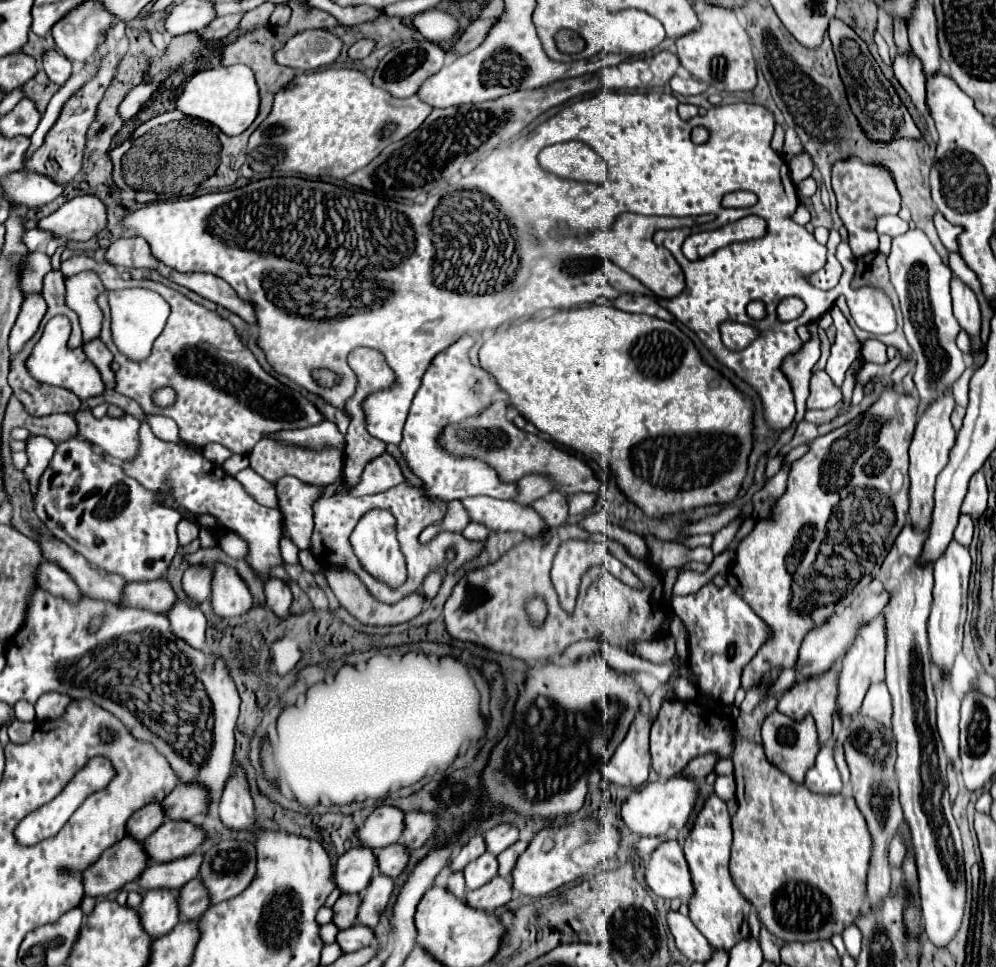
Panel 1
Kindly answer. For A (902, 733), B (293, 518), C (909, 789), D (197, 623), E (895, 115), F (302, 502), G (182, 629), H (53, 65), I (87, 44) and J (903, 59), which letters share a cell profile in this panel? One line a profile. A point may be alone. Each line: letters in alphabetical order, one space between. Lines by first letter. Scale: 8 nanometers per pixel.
A C
B F
D G
E
H
I
J

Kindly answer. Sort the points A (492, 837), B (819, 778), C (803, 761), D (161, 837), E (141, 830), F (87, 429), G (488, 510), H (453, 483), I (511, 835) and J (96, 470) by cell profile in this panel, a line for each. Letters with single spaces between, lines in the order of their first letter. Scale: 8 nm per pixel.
A I
B
C
D
E
F
G
H
J

